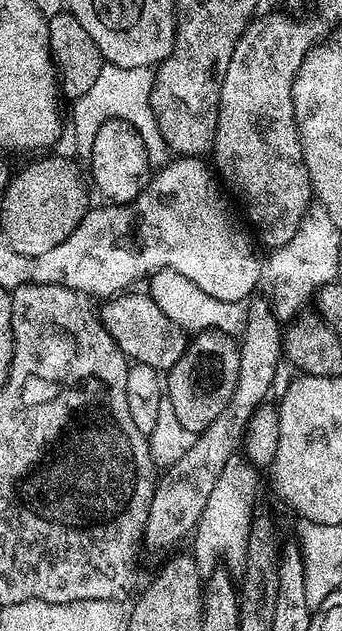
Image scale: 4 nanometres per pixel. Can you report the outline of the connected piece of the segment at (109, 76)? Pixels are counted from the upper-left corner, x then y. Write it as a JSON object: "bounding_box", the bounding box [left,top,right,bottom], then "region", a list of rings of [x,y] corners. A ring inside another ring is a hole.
{"bounding_box":[69,63,168,165],"region":[[[112,63],[103,66],[89,91],[70,104],[69,119],[75,122],[75,147],[83,157],[90,156],[94,137],[102,123],[107,119],[123,119],[135,127],[152,164],[163,165],[168,162],[167,142],[161,137],[151,108],[154,80],[152,68],[149,67],[118,67]]]}

